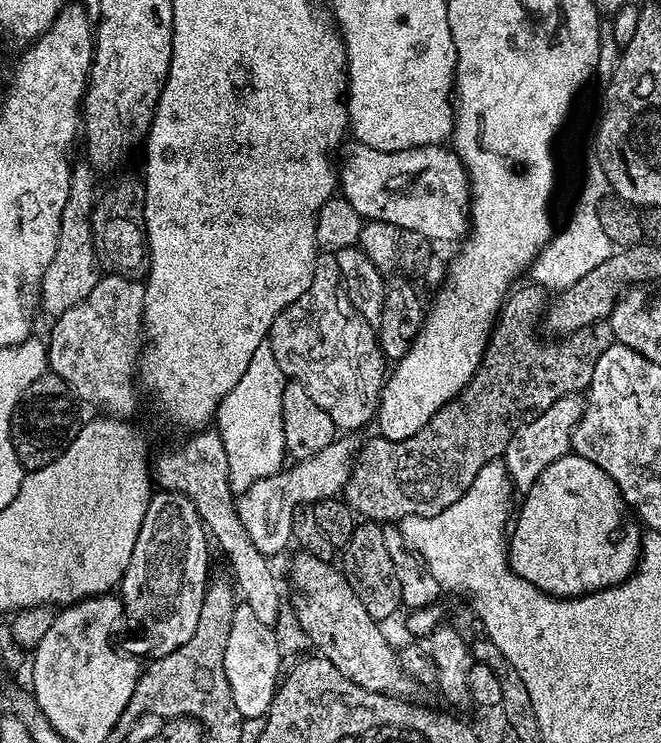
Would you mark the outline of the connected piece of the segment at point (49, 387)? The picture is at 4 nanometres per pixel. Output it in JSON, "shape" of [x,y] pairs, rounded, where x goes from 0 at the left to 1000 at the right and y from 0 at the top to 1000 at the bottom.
{"shape":[[[76,498],[45,514],[18,555],[21,611],[27,611],[27,622],[38,633],[62,630],[82,622],[82,616],[88,616],[106,600],[124,569],[115,544],[118,545],[116,534],[101,514]]]}

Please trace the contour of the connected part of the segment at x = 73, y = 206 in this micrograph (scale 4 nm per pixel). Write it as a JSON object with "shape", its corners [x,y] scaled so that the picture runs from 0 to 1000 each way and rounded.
{"shape":[[[132,219],[107,222],[106,261],[100,266],[100,283],[94,283],[94,299],[88,315],[88,331],[82,336],[82,347],[76,347],[76,358],[70,358],[67,373],[61,377],[57,394],[59,408],[74,420],[74,427],[94,424],[106,412],[118,412],[136,390],[142,390],[148,376],[145,338],[139,330],[139,276],[147,268],[145,237]]]}

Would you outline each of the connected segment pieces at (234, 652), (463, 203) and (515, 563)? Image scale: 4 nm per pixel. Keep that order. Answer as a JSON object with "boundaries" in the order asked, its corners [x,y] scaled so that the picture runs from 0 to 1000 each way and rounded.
{"boundaries":[[[[368,810],[359,812],[348,859],[342,863],[340,904],[342,914],[348,918],[348,934],[354,934],[354,950],[360,950],[365,965],[375,972],[386,964],[393,966],[404,960],[427,910],[424,867],[411,849],[402,837],[390,837],[378,816]]],[[[543,191],[522,192],[511,215],[511,253],[520,268],[530,272],[530,277],[536,277],[536,283],[542,283],[552,297],[590,299],[599,307],[626,310],[655,326],[694,324],[711,307],[708,231],[694,210],[678,197],[652,194],[643,199],[579,205]]],[[[861,611],[844,616],[844,622],[832,622],[832,627],[826,627],[826,633],[820,633],[820,638],[814,638],[814,643],[808,649],[808,654],[802,654],[799,662],[791,664],[787,678],[787,690],[779,690],[778,704],[772,711],[772,725],[769,728],[769,763],[778,773],[784,773],[796,783],[802,783],[814,794],[820,794],[826,799],[843,805],[864,805],[868,802],[888,802],[893,797],[908,797],[912,791],[927,791],[929,787],[938,786],[949,781],[962,767],[964,759],[968,756],[968,739],[971,736],[971,711],[961,699],[944,700],[944,689],[947,690],[947,680],[944,672],[938,669],[938,659],[930,649],[923,643],[923,638],[917,638],[917,633],[911,633],[905,627],[899,627],[899,622],[893,622],[887,616],[870,611]]]]}

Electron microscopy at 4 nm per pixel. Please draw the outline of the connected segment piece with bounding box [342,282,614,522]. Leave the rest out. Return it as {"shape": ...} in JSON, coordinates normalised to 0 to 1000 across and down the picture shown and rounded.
{"shape":[[[796,382],[794,388],[782,386],[761,405],[759,419],[744,451],[738,454],[723,498],[690,537],[669,546],[669,552],[663,552],[663,557],[657,557],[651,568],[620,590],[585,592],[569,584],[564,592],[552,598],[549,594],[534,623],[526,653],[517,664],[519,672],[540,696],[557,703],[604,703],[617,693],[654,694],[675,686],[693,674],[699,659],[717,649],[729,627],[761,615],[772,590],[790,573],[814,563],[814,557],[832,552],[844,536],[868,533],[888,524],[890,515],[899,509],[899,493],[905,493],[905,482],[911,482],[911,476],[917,476],[929,460],[924,439],[917,433],[894,436],[843,456],[843,463],[821,463],[811,440],[815,436],[818,440],[825,429],[832,398],[815,382]]]}

